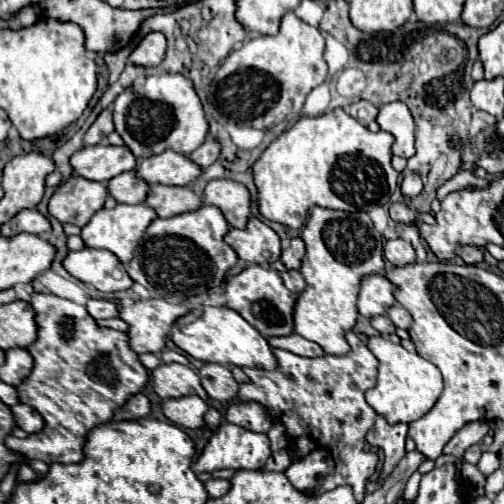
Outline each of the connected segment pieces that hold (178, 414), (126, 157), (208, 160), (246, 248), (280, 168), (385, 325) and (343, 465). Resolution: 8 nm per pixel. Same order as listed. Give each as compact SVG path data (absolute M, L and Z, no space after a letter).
M195 394L163 402L163 414L181 428L203 428L205 410L209 410L209 404Z
M97 144L85 146L71 158L73 170L93 182L109 182L111 178L129 172L137 166L137 158L127 146Z
M207 138L197 150L193 150L191 154L189 154L189 158L193 160L193 162L197 162L201 168L207 168L207 166L211 166L217 158L219 158L219 154L221 154L221 144L219 144L219 140L215 140L215 138Z
M251 216L243 230L231 228L225 242L237 252L237 256L251 264L273 264L281 256L281 238L265 222Z
M335 108L323 116L303 116L293 128L283 132L277 140L269 144L263 156L253 166L255 186L259 190L259 210L271 220L287 228L301 228L313 206L323 206L331 210L359 212L373 204L387 204L391 194L397 192L399 172L391 166L391 146L393 134L389 132L369 132L367 126L351 118L343 108Z
M377 316L377 318L373 318L373 320L371 320L371 326L373 326L375 330L379 330L383 336L395 334L395 326L393 326L393 322L391 322L387 316Z
M347 332L345 338L351 344L351 352L345 356L303 358L273 348L279 366L275 370L243 368L251 382L241 384L239 398L263 404L275 420L285 424L287 434L295 442L295 458L285 476L297 490L327 492L339 484L349 484L357 502L361 502L365 484L377 468L377 456L365 452L365 434L377 416L365 402L365 392L375 386L379 362L353 332Z

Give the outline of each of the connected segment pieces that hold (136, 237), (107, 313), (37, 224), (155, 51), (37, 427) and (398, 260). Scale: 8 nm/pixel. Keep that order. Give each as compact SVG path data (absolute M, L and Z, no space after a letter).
M117 204L115 208L107 210L107 208L101 208L87 226L83 226L83 232L81 232L81 238L85 240L85 244L89 248L105 248L109 252L113 252L123 264L127 264L133 256L133 250L137 248L141 236L145 234L147 226L157 218L155 210L149 208L147 204Z
M89 298L87 302L87 312L95 318L95 320L101 320L101 318L115 318L119 314L119 306L109 302L109 300L93 300Z
M21 210L21 214L15 214L9 222L5 222L5 226L1 226L1 234L15 236L21 232L43 236L51 232L51 224L39 210Z
M153 32L149 36L145 36L141 40L141 44L131 52L129 62L143 66L143 68L153 68L159 66L163 62L165 56L165 48L167 48L167 40L163 34Z
M19 402L19 404L15 404L11 410L13 410L15 418L17 418L17 424L19 424L25 432L33 434L33 432L41 432L41 430L43 430L43 426L45 426L43 418L41 418L41 414L37 414L37 410L33 410L31 406Z
M395 238L385 242L385 258L393 264L393 266L407 266L411 262L415 262L415 250L409 242Z

